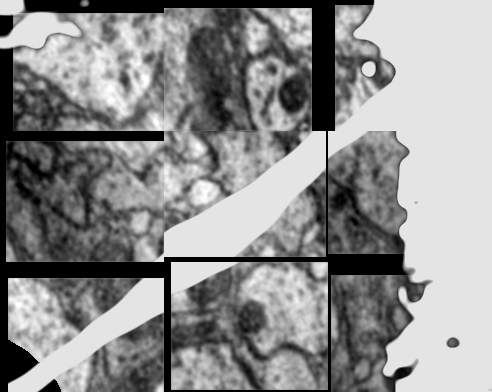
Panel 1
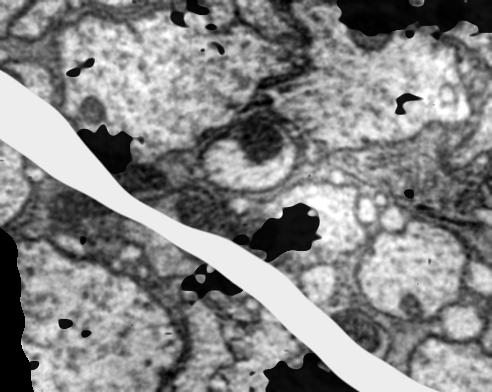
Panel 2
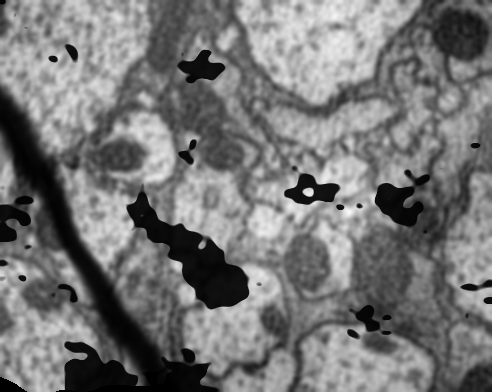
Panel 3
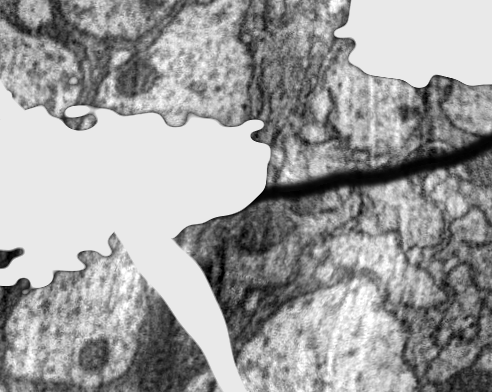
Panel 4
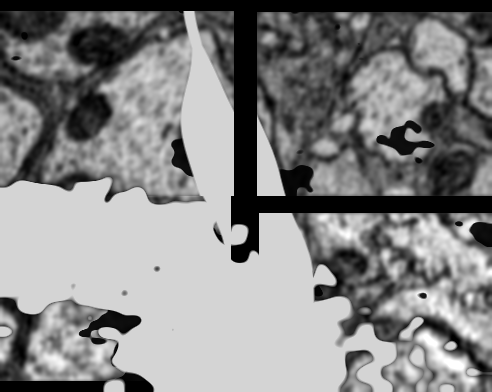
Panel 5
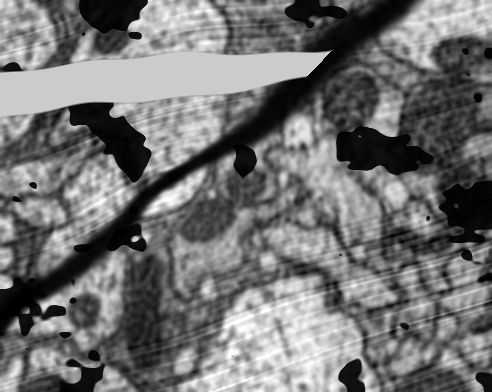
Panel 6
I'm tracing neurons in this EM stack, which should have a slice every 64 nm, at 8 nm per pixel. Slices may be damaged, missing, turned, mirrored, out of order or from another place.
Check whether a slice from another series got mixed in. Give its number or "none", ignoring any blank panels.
none

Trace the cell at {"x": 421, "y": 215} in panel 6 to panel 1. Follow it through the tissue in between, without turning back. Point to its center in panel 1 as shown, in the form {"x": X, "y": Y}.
{"x": 62, "y": 191}

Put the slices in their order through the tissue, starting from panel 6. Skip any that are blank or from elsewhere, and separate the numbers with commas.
6, 4, 2, 3, 5, 1

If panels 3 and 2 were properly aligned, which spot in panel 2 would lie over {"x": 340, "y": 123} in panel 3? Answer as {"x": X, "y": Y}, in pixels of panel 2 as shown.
{"x": 200, "y": 373}

